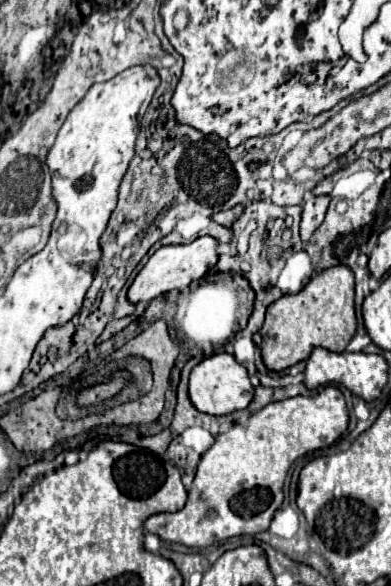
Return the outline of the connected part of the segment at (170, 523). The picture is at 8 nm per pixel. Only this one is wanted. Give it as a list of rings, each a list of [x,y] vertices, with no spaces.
[[[327,386],[315,396],[295,396],[281,402],[273,402],[259,412],[255,412],[245,424],[235,424],[231,430],[215,436],[215,444],[201,456],[193,486],[189,490],[187,504],[175,514],[153,514],[145,520],[145,530],[157,534],[165,542],[183,544],[189,548],[205,548],[217,540],[227,540],[231,536],[259,534],[271,524],[275,510],[283,502],[283,482],[291,464],[307,454],[321,450],[325,444],[331,446],[347,430],[349,414],[345,398],[339,388]]]

